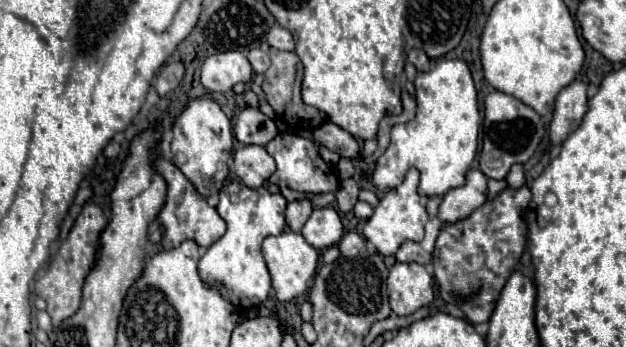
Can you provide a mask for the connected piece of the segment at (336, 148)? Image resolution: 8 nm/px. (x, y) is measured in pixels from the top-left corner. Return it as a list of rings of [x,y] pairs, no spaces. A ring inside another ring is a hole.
[[[326,121],[320,127],[316,127],[312,131],[312,135],[314,135],[314,143],[316,145],[328,147],[330,151],[340,153],[342,157],[348,157],[348,159],[356,159],[358,157],[358,151],[360,151],[358,141],[348,131],[340,129],[338,125],[334,125],[330,121]]]

